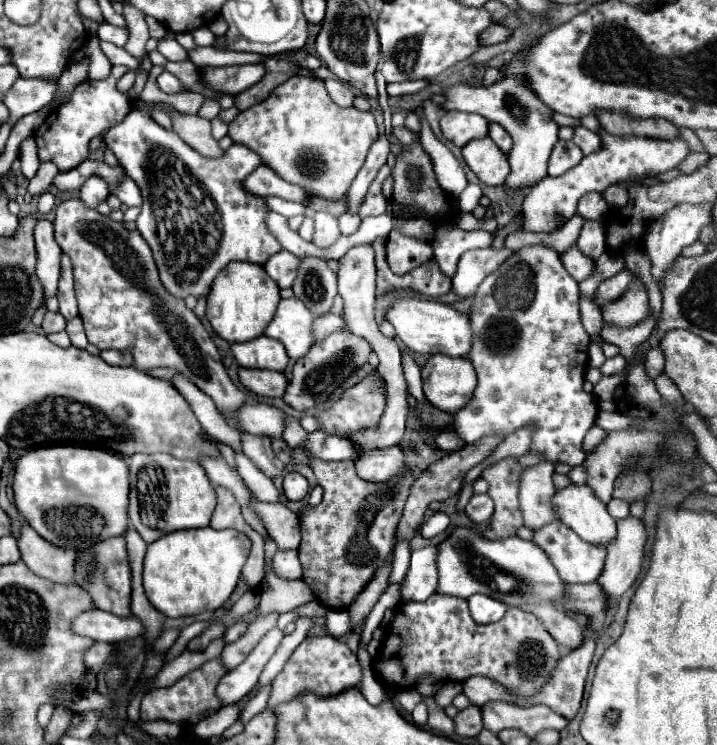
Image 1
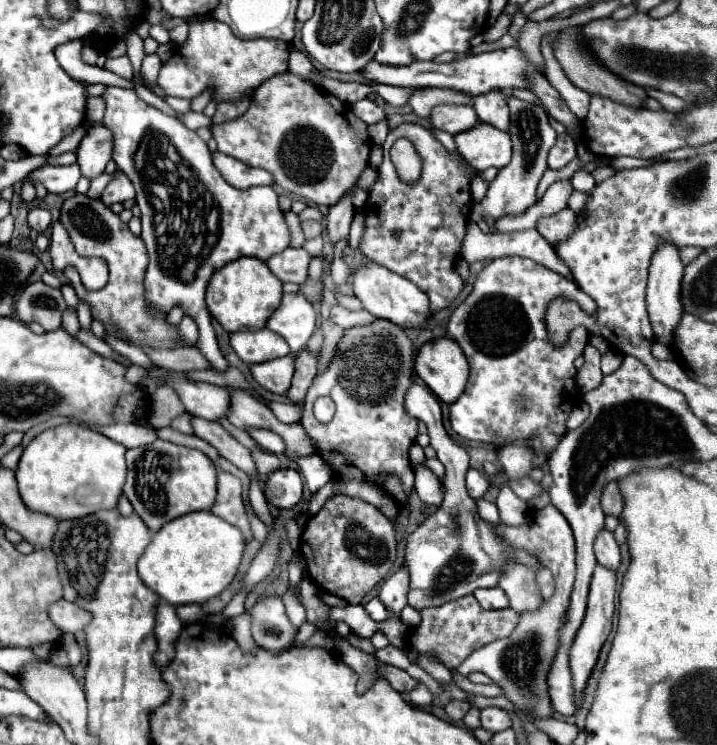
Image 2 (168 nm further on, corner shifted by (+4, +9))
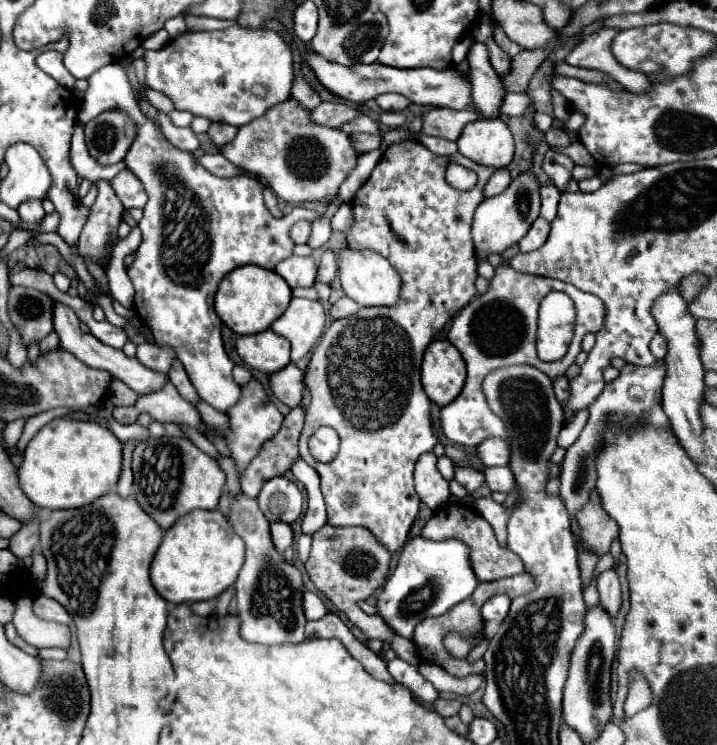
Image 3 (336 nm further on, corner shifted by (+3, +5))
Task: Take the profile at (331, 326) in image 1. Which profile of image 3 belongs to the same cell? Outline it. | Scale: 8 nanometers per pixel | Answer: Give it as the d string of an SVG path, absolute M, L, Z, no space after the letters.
M341 297L339 301L335 301L335 303L331 305L331 317L333 317L333 319L351 317L351 315L355 315L357 311L359 311L359 305L357 305L353 299L349 299L349 297Z

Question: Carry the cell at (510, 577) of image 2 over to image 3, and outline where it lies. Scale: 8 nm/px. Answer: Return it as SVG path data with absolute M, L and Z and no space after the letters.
M447 505L447 507L443 507L441 511L437 511L437 515L433 515L427 521L421 535L427 537L427 539L455 537L455 539L461 539L463 543L467 543L469 549L471 549L473 571L477 573L477 577L481 581L497 581L497 579L503 579L503 577L511 577L513 573L525 573L525 565L521 563L521 559L513 551L501 547L497 543L497 539L495 539L493 527L477 511L473 511L469 507L463 507L463 505Z

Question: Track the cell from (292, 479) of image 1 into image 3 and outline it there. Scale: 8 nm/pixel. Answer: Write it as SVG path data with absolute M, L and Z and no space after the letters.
M289 477L269 479L263 485L257 501L267 521L293 523L301 515L303 507L303 495Z

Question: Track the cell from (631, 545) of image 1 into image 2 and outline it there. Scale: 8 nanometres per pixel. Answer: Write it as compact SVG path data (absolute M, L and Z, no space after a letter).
M596 567L592 583L590 583L590 595L588 595L588 607L584 613L584 621L572 641L570 647L570 671L572 671L572 685L574 685L574 697L576 697L576 709L582 705L582 693L586 689L586 683L596 667L600 649L604 641L608 639L612 631L612 615L614 615L614 589L616 589L616 571L608 571L606 567Z

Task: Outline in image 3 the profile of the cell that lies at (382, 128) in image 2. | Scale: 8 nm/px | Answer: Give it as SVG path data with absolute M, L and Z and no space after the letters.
M361 115L349 123L345 123L341 127L347 135L355 135L355 133L371 133L371 135L379 135L381 129L379 129L379 123L373 121L369 115Z

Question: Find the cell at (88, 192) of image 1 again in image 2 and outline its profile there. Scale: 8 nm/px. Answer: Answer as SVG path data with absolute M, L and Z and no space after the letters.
M102 123L94 125L82 139L76 155L78 155L78 165L84 177L94 179L104 173L104 167L112 159L114 151L114 135L108 127Z

